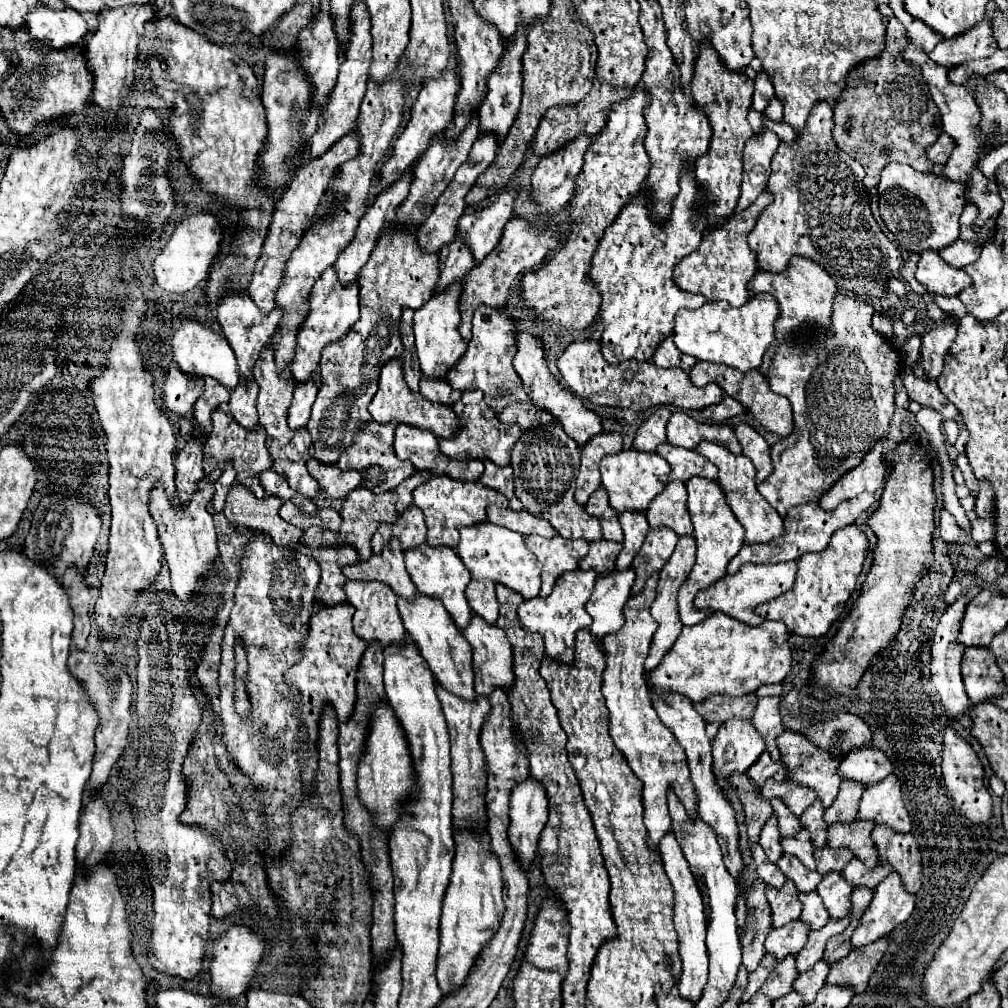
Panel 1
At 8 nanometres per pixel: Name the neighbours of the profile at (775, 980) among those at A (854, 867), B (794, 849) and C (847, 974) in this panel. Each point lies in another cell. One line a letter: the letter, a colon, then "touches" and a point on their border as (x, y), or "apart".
A: apart
B: apart
C: apart

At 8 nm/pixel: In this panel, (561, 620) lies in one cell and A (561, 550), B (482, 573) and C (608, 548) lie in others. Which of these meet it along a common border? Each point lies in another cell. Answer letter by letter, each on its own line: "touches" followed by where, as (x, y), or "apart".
A: touches (556, 580)
B: touches (531, 597)
C: touches (588, 568)

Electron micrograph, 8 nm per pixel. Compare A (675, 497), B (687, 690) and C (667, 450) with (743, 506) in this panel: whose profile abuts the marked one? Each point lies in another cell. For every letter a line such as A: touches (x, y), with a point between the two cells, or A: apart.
A: apart
B: apart
C: touches (710, 461)

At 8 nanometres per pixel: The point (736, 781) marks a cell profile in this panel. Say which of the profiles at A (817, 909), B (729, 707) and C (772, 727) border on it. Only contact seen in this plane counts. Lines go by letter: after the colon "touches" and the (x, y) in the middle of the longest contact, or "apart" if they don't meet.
A: apart
B: apart
C: apart

